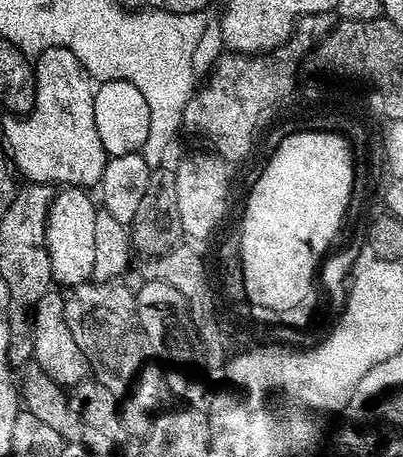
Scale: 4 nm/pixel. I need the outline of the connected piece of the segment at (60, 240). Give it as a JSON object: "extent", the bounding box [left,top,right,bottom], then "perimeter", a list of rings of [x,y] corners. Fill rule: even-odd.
{"extent":[46,188,97,288],"perimeter":[[[64,188],[53,197],[48,209],[48,219],[46,220],[46,244],[48,245],[48,255],[52,265],[53,283],[64,285],[64,288],[80,286],[83,282],[89,281],[94,268],[94,220],[96,219],[97,203],[94,201],[87,189],[84,188]]]}

